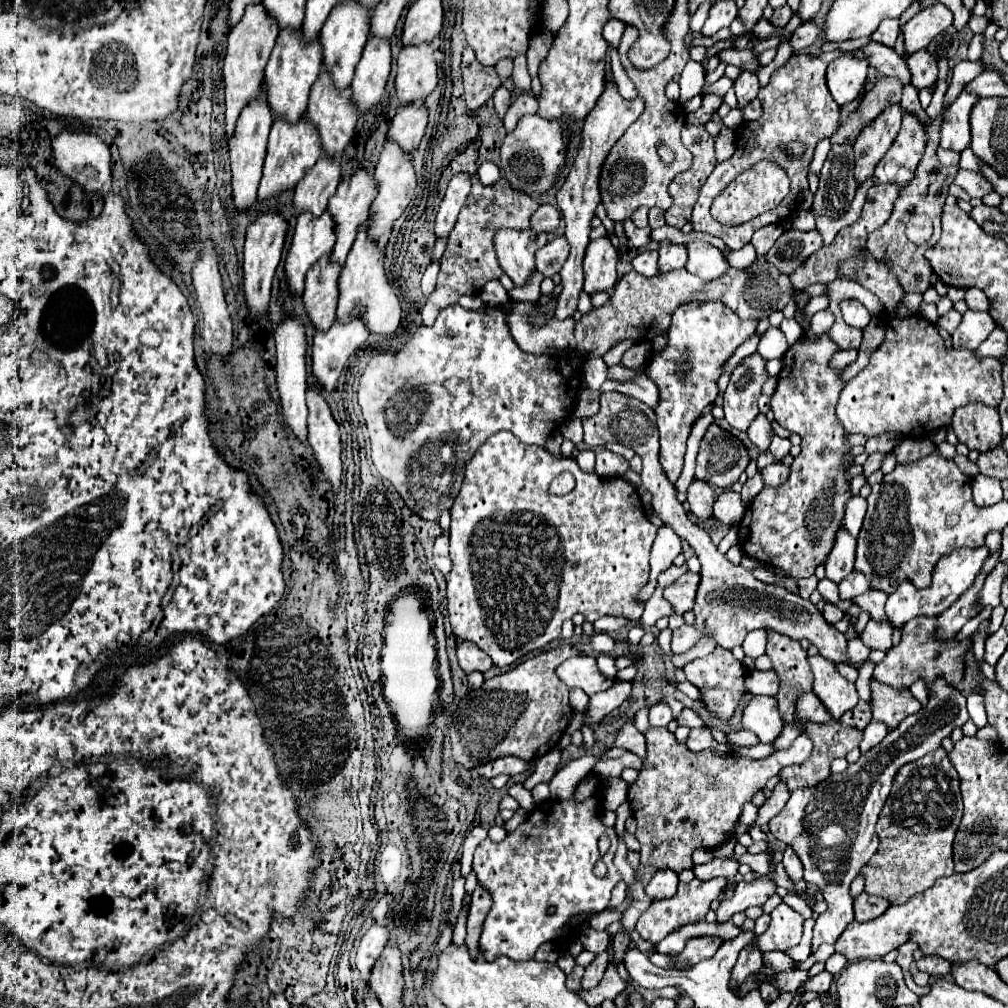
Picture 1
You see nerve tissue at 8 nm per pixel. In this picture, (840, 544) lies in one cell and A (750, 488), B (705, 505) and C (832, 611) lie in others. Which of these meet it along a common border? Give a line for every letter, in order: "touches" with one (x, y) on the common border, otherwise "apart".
A: apart
B: apart
C: apart

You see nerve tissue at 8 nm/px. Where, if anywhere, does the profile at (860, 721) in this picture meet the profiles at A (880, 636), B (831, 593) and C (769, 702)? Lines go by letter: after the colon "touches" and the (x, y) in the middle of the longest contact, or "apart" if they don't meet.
A: apart
B: apart
C: apart

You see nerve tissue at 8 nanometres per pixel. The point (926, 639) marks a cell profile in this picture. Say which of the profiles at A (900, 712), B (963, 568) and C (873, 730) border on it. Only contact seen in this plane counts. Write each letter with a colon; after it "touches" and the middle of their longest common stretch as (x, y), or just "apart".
A: touches (889, 684)
B: touches (918, 617)
C: apart

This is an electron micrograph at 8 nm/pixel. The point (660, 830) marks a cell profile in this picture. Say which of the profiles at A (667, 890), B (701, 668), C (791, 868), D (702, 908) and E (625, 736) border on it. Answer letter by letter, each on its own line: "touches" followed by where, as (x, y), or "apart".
A: touches (650, 878)
B: apart
C: apart
D: touches (642, 912)
E: touches (645, 746)

